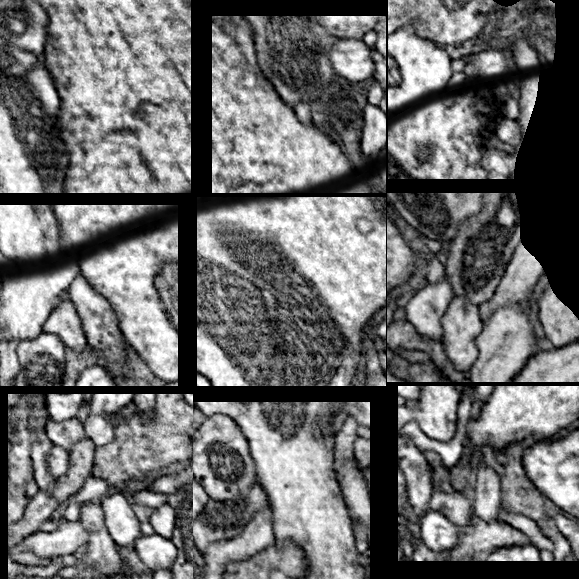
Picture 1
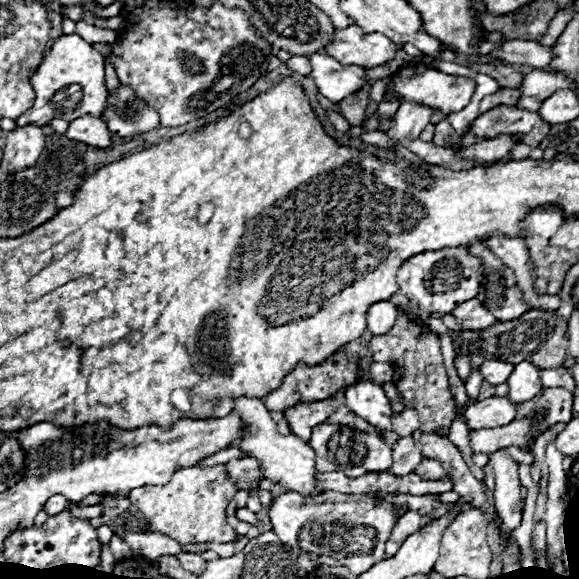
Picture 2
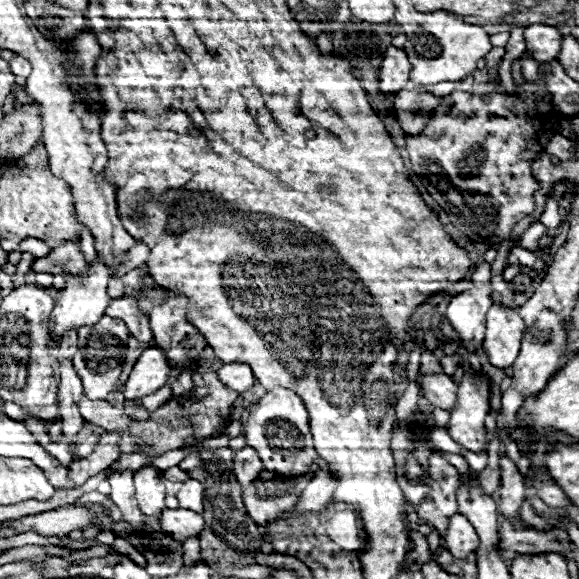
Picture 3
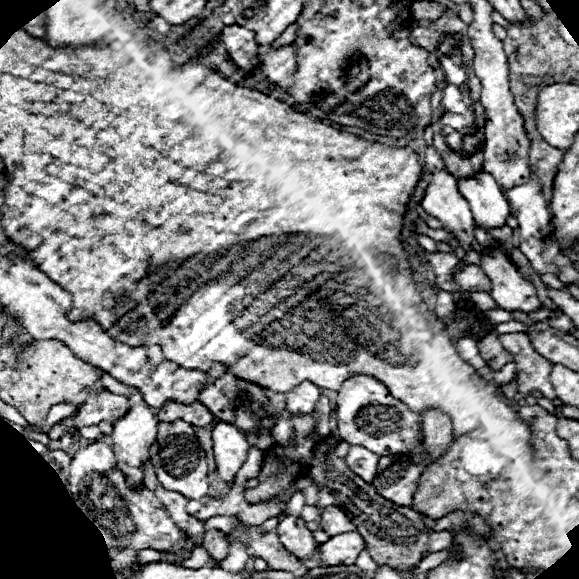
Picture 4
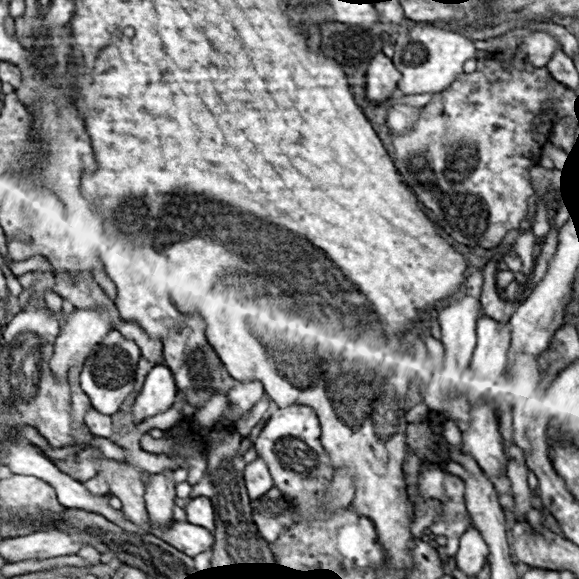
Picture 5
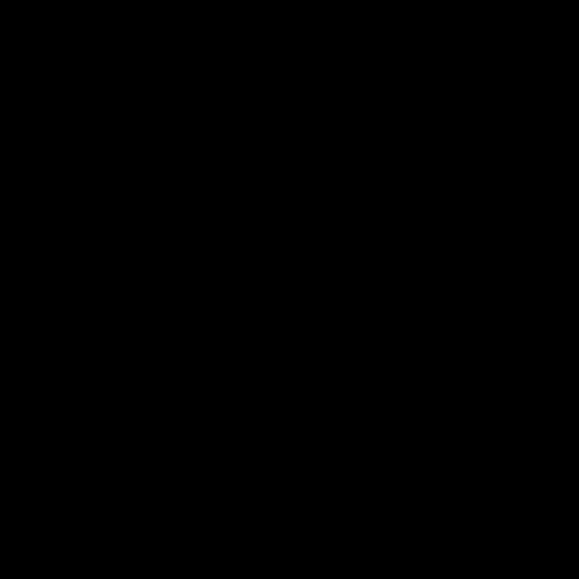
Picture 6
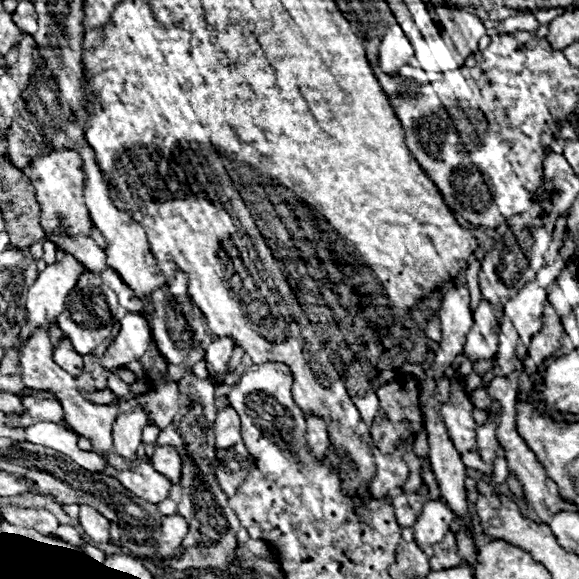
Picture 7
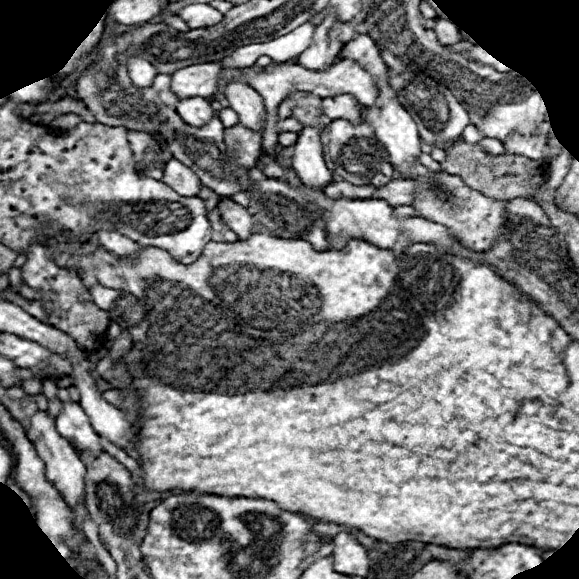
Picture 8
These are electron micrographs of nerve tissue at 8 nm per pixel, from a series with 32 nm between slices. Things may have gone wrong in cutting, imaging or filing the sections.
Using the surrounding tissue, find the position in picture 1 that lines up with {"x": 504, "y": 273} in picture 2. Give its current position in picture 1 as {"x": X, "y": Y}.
{"x": 237, "y": 526}

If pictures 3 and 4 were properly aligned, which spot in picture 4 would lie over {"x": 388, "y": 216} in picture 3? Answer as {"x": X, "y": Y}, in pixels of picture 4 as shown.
{"x": 321, "y": 167}

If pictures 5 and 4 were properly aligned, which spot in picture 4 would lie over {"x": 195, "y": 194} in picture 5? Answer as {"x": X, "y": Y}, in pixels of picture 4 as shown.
{"x": 166, "y": 261}

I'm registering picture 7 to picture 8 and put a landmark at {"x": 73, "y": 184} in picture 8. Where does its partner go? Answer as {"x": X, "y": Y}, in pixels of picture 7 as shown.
{"x": 303, "y": 503}

